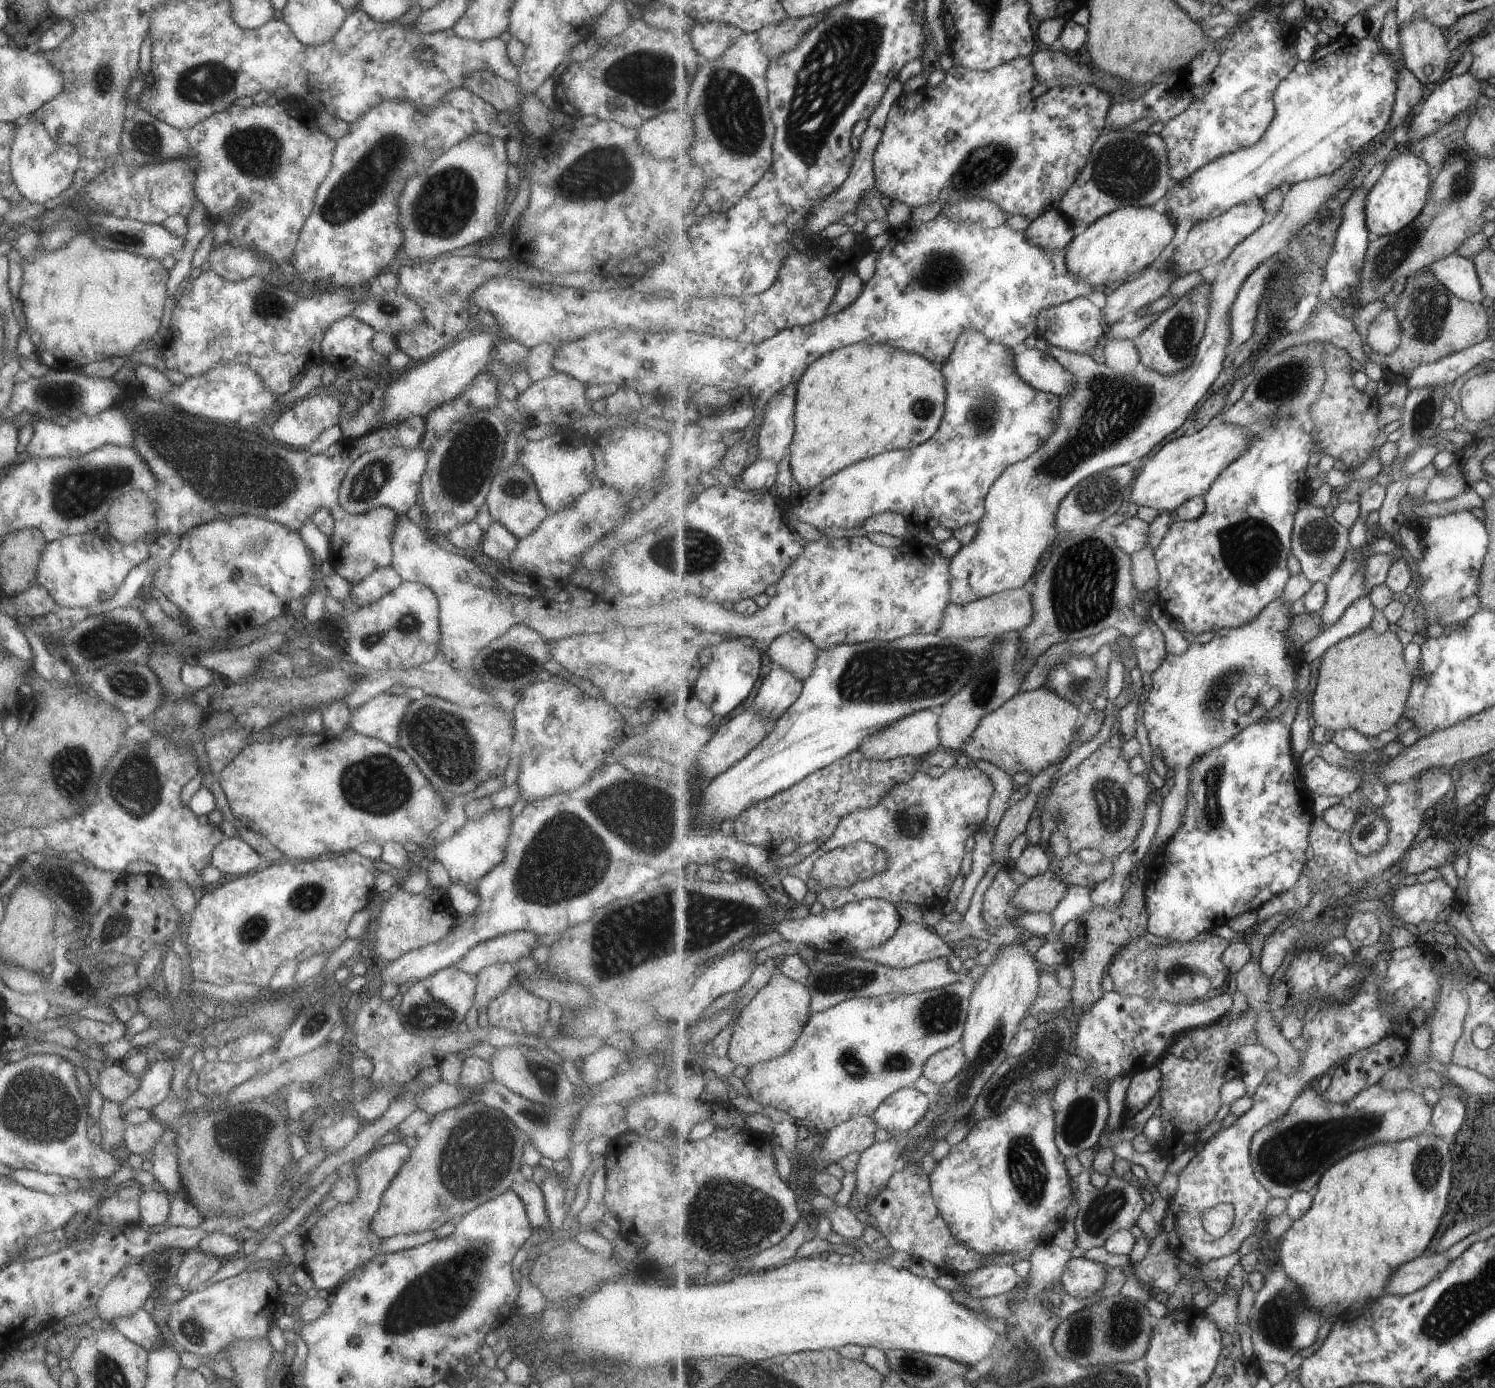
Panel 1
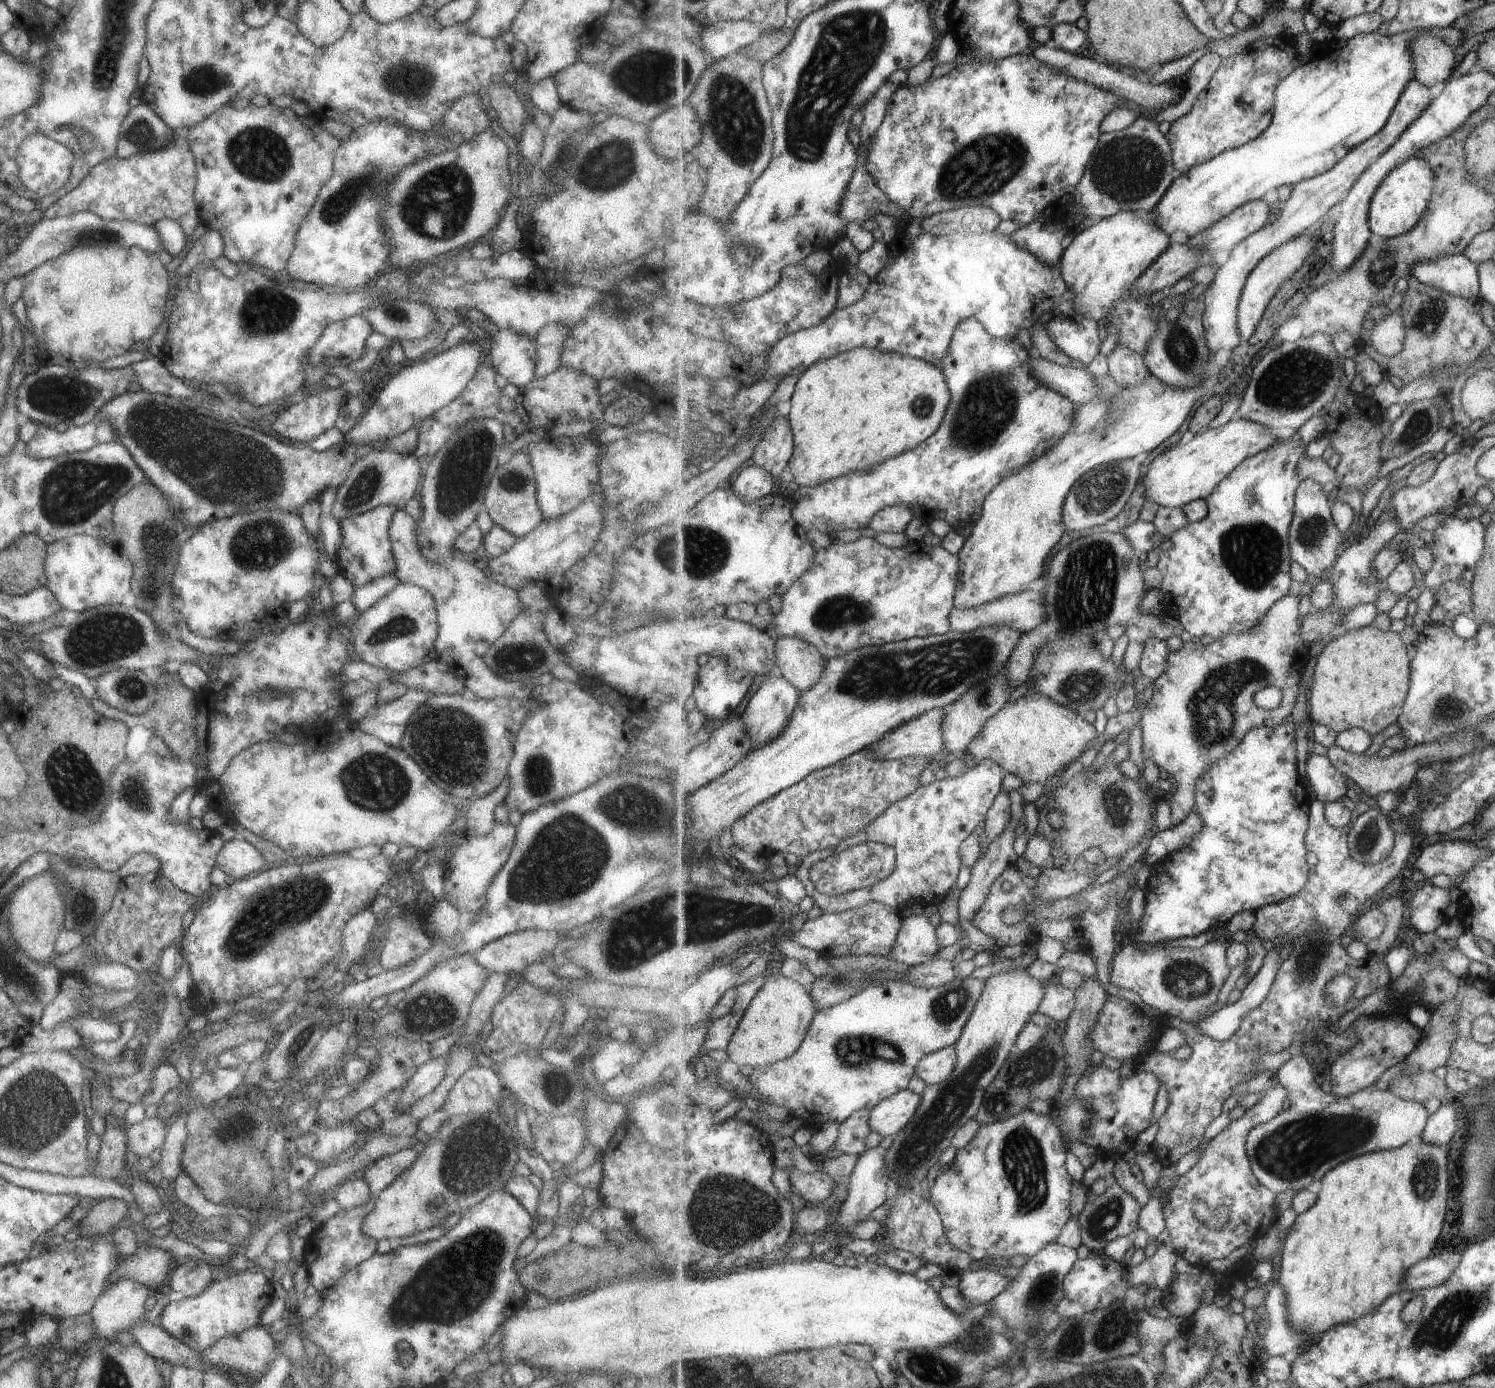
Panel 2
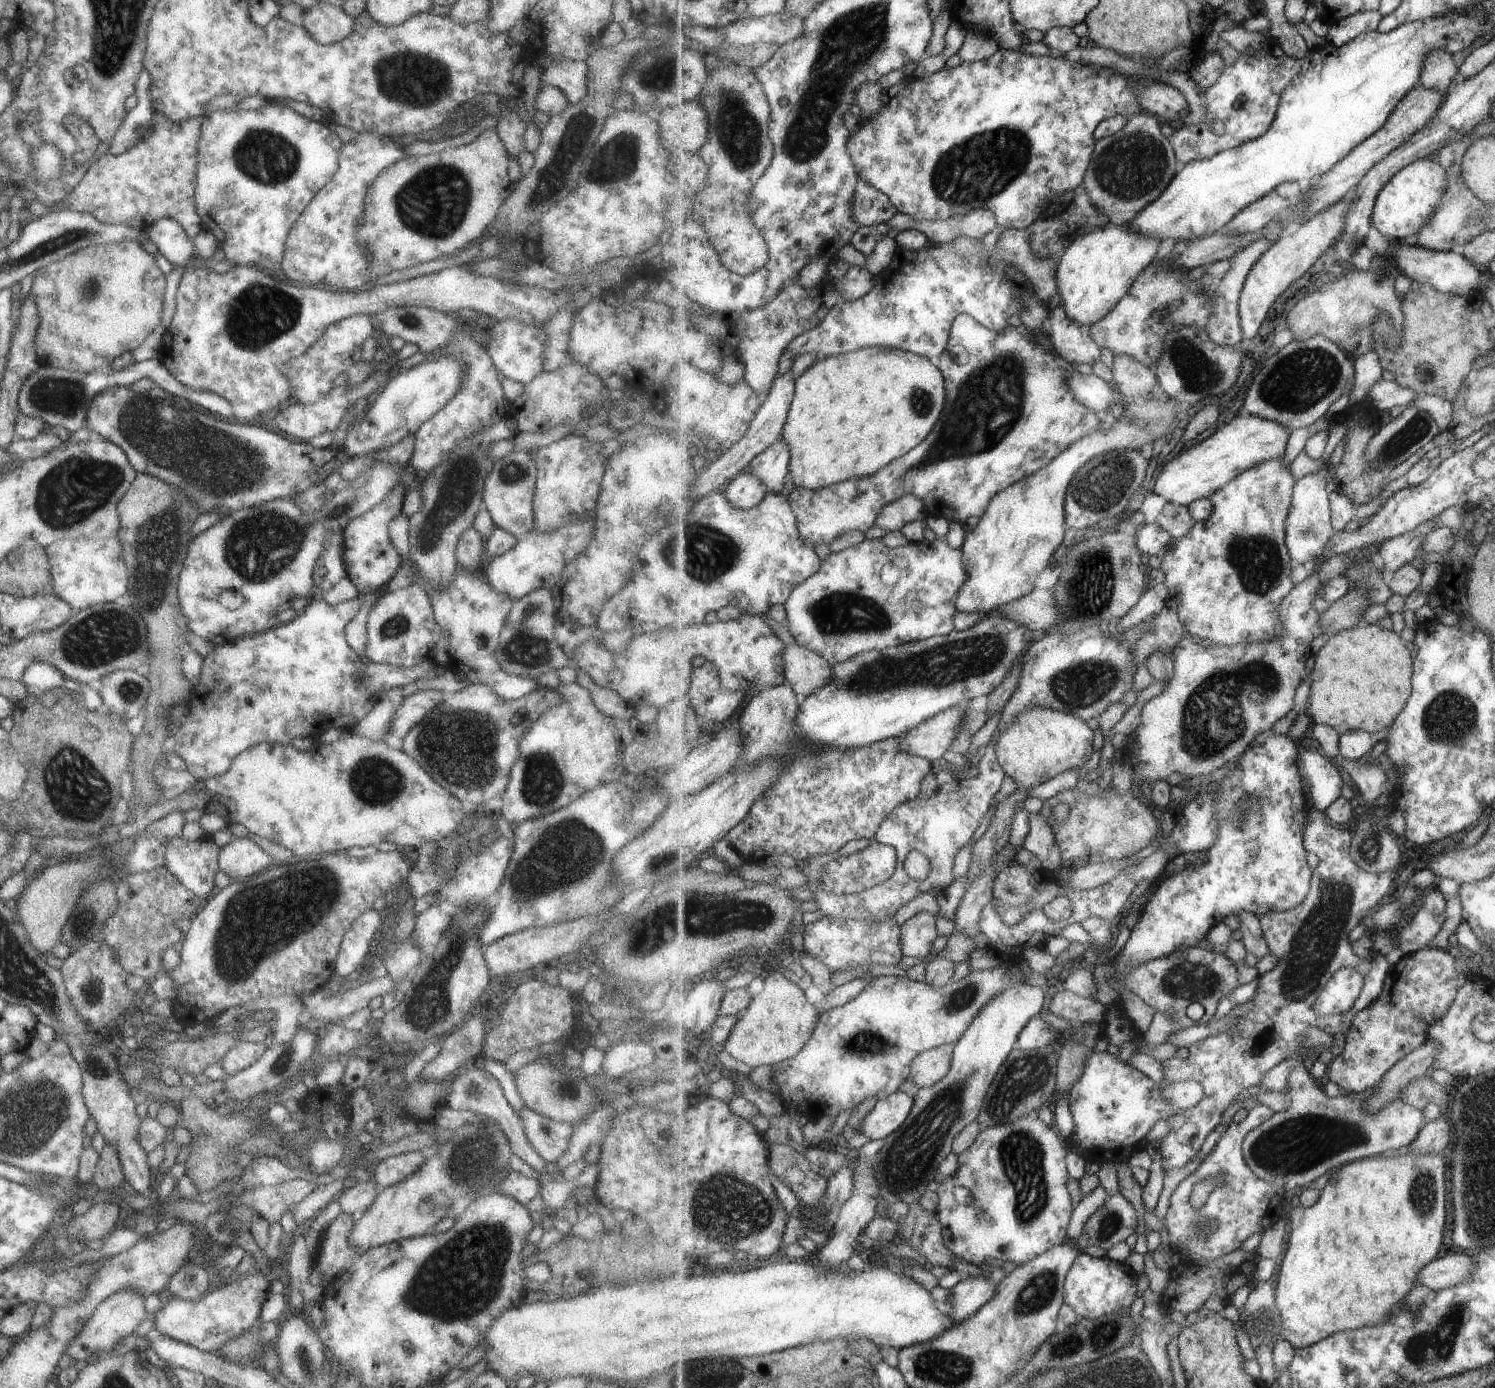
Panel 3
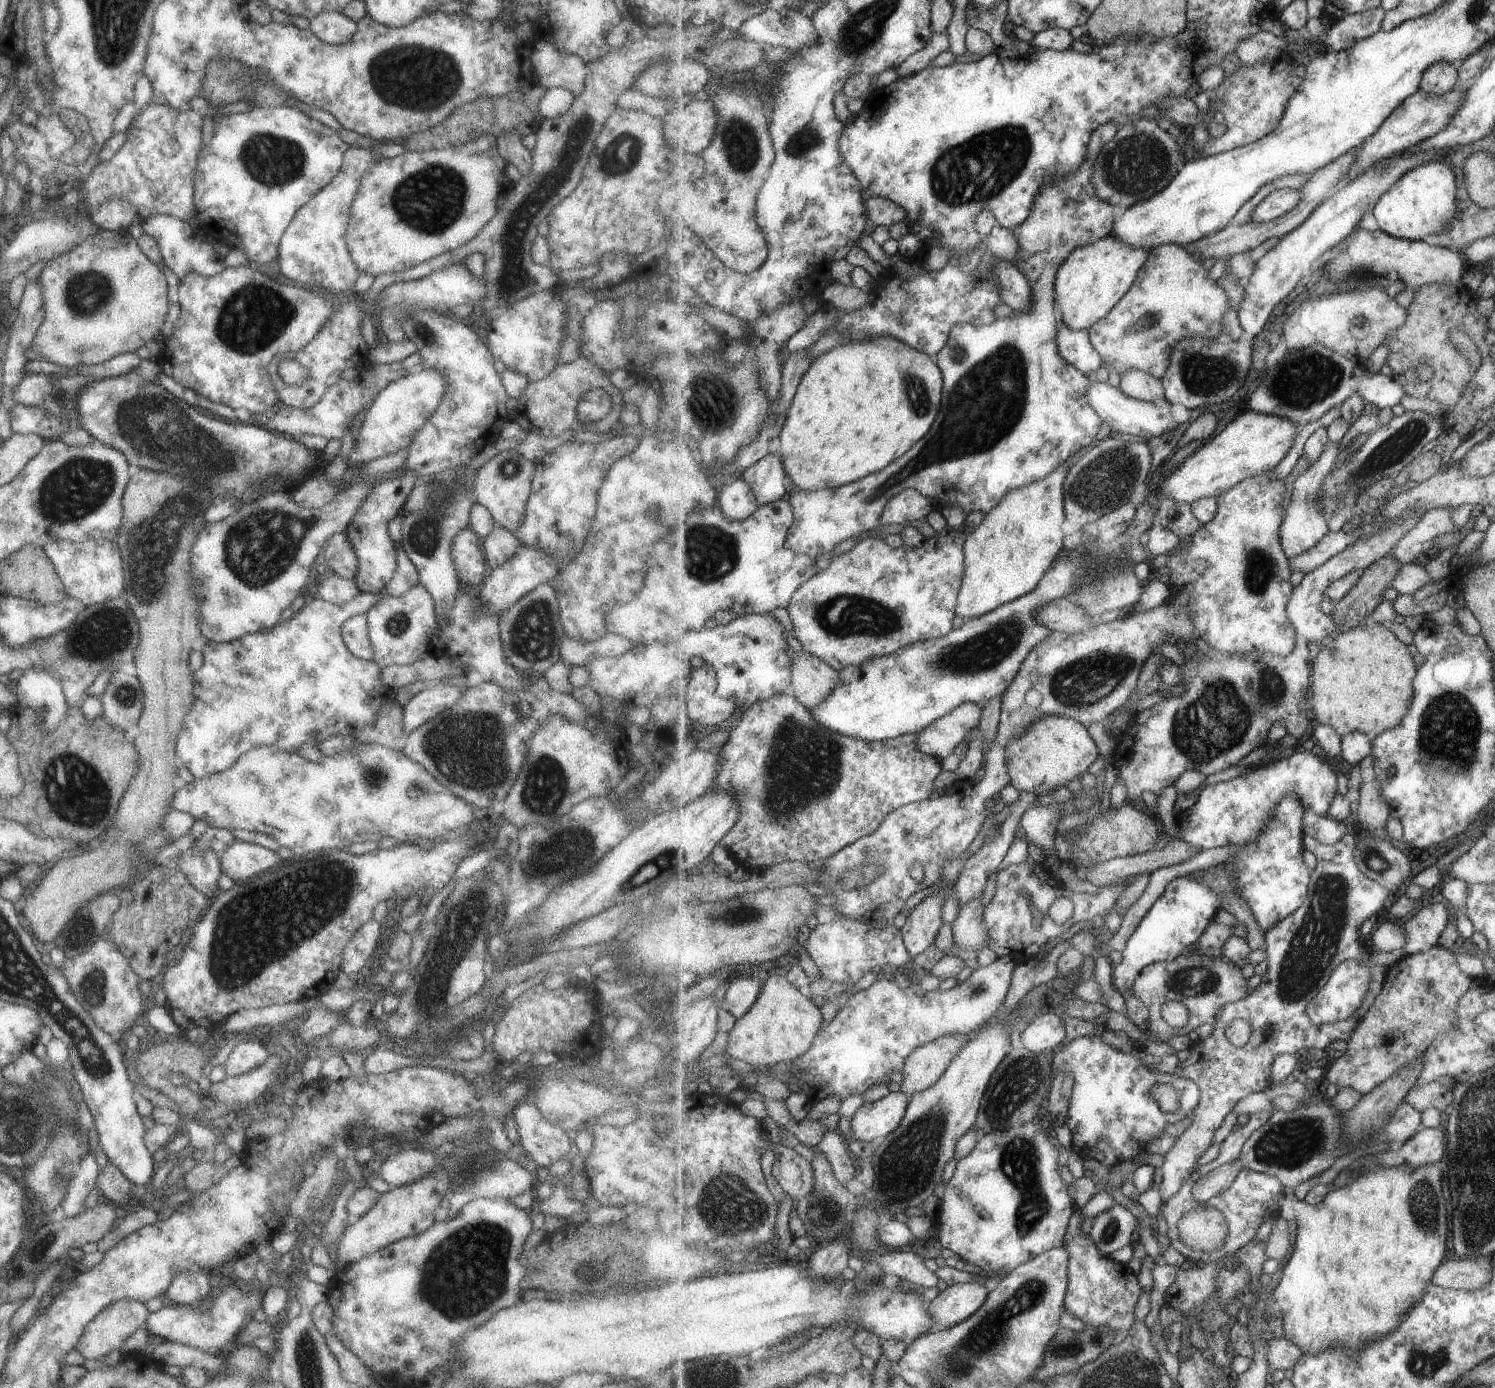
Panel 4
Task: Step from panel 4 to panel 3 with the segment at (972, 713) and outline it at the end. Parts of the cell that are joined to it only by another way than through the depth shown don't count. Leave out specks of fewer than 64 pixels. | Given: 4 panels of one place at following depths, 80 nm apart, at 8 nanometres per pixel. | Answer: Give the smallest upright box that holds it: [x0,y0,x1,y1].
[901,707,965,761]

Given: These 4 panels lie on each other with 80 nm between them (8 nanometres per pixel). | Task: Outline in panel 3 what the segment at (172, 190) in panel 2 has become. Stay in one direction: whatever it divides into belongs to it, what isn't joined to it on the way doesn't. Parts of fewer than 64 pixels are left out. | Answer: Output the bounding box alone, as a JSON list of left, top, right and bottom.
[46,113,205,240]

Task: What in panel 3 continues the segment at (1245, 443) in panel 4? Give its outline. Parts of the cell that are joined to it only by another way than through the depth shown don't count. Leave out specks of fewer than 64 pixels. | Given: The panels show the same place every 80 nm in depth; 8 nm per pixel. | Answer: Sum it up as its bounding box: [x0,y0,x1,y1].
[1154,412,1289,506]

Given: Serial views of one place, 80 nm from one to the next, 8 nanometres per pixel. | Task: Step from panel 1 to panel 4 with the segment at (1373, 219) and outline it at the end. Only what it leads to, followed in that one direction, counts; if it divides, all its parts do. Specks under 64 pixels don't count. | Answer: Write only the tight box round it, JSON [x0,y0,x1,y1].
[1372,160,1460,241]

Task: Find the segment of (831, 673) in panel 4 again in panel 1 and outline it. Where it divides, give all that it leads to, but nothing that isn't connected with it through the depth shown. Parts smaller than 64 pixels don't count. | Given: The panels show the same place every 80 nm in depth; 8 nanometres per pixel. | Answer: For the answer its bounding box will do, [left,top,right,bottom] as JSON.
[767,631,820,681]

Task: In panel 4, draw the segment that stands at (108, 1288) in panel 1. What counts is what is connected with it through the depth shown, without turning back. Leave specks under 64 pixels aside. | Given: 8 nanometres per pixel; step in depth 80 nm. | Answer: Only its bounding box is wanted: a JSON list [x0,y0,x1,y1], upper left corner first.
[73,1299,148,1360]

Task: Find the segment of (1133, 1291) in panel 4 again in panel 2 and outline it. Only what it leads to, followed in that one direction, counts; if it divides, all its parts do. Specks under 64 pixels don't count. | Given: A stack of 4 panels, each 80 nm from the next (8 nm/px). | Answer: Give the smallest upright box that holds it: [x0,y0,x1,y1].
[1064,1257,1131,1311]

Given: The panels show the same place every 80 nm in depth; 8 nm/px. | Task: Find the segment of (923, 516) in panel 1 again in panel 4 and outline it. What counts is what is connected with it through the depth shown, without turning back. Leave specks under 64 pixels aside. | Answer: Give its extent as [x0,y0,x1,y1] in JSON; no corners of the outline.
[786,123,1119,558]

